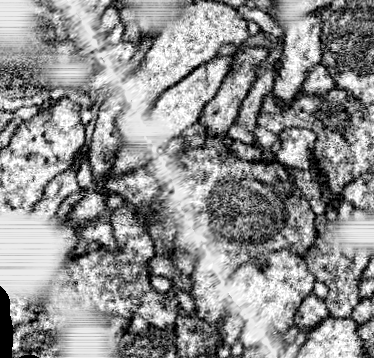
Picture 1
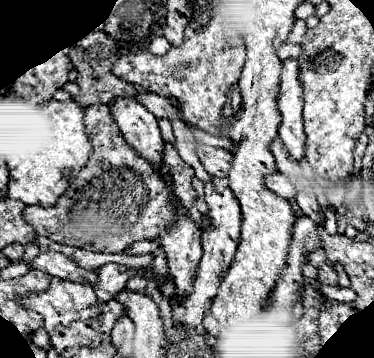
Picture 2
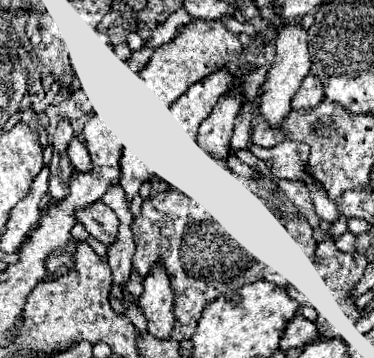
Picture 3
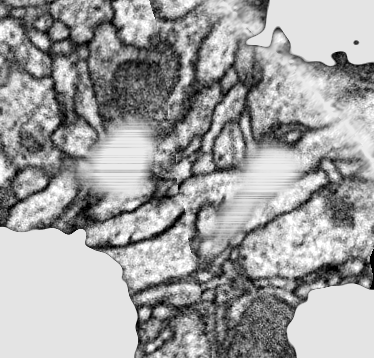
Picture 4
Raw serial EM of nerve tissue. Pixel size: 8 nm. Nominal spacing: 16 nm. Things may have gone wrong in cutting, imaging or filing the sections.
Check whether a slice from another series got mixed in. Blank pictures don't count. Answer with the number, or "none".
none

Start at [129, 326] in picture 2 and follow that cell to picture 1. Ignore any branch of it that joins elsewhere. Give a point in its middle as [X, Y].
[320, 85]

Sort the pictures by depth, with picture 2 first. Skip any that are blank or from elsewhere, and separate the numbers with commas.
2, 4, 3, 1

